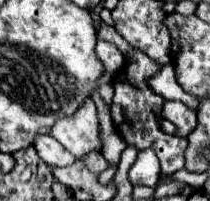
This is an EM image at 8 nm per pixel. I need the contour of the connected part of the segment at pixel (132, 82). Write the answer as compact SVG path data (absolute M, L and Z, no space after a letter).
M101 21L97 25L97 37L103 41L109 41L113 45L117 45L117 49L123 53L125 57L125 65L119 71L119 75L113 81L113 99L111 99L111 119L113 125L119 133L119 137L127 143L137 147L137 151L143 149L151 149L157 153L159 161L161 161L161 173L163 175L171 175L179 169L183 169L185 165L185 151L187 151L187 139L175 137L175 135L167 135L161 129L161 121L163 121L163 103L165 99L161 95L157 95L151 87L149 87L149 79L153 75L157 75L163 65L155 65L155 61L151 61L147 55L139 53L139 49L133 49L115 29L111 29L105 21Z

